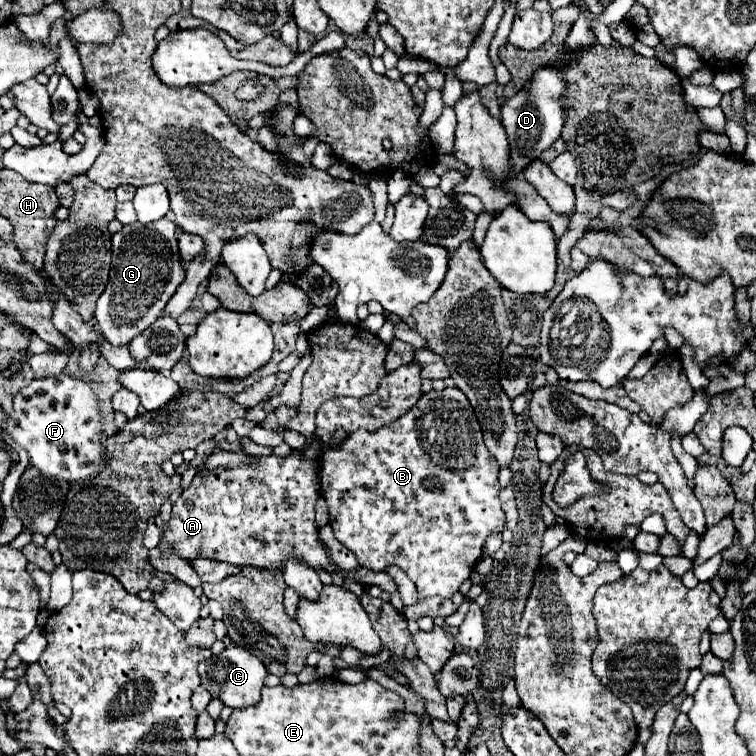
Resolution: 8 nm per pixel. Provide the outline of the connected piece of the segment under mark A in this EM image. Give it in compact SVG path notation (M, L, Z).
M297 451L289 457L259 457L259 463L253 467L239 469L217 469L217 471L201 471L195 475L191 485L181 493L177 503L173 505L169 529L161 539L163 555L167 545L173 545L175 553L187 561L195 557L195 553L209 555L217 561L227 561L235 565L255 565L255 567L281 567L281 559L289 553L295 553L313 569L327 569L329 573L335 565L327 559L325 551L319 545L319 533L315 527L315 501L319 497L319 465L315 461L305 461Z

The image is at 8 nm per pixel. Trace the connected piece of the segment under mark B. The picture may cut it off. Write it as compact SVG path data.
M445 387L443 391L429 391L429 393L421 395L417 405L411 407L411 411L407 411L403 417L399 417L389 427L381 427L375 433L369 433L365 429L357 429L355 433L351 433L341 443L341 447L327 449L321 457L321 495L327 501L329 525L335 533L335 537L349 551L353 551L357 555L357 561L359 561L361 567L369 567L373 571L385 571L389 565L401 567L407 573L407 577L417 585L419 599L433 597L433 595L439 595L443 599L451 599L459 591L461 583L471 577L471 573L475 569L475 563L483 555L483 545L485 545L487 537L495 529L505 527L505 513L501 509L499 489L501 487L499 487L497 459L493 459L493 455L489 455L489 449L483 443L483 435L481 435L481 427L477 423L477 415L473 415L473 407L469 405L463 391L457 389L457 387Z

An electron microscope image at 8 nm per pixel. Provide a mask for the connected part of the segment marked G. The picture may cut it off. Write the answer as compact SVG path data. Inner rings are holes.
M167 217L155 221L155 223L131 223L123 225L121 231L113 235L113 261L111 261L111 275L105 291L101 293L95 309L95 319L99 325L101 335L111 345L129 345L133 337L137 337L143 329L147 329L153 321L157 321L163 315L163 307L179 287L179 283L185 279L185 267L181 263L179 251L177 251L177 225L169 221Z

